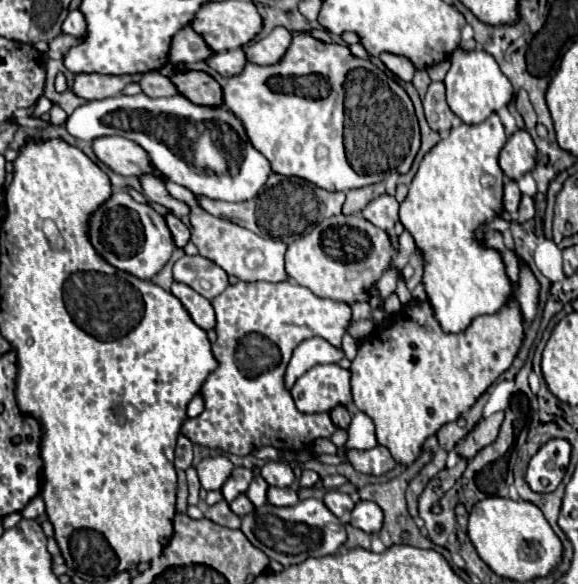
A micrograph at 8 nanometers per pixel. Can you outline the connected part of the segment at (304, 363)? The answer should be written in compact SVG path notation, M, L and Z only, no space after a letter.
M315 336L315 338L309 338L305 342L301 342L295 352L293 352L293 358L287 366L287 372L285 372L285 388L289 390L295 380L305 374L309 368L317 366L317 364L329 364L329 362L337 362L343 358L343 352L333 348L329 342L325 342L323 338Z

